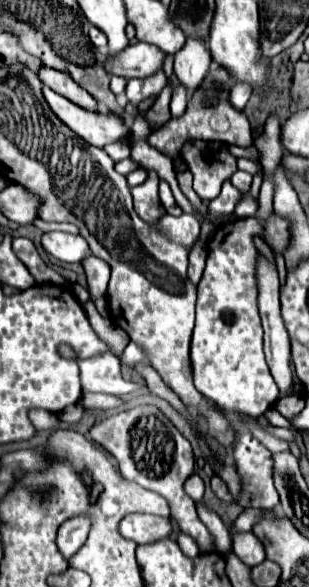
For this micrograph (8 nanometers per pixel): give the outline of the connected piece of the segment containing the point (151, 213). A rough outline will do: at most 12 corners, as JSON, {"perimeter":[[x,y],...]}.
{"perimeter":[[148,172],[132,188],[134,210],[152,226],[166,214],[158,198],[158,176]]}

